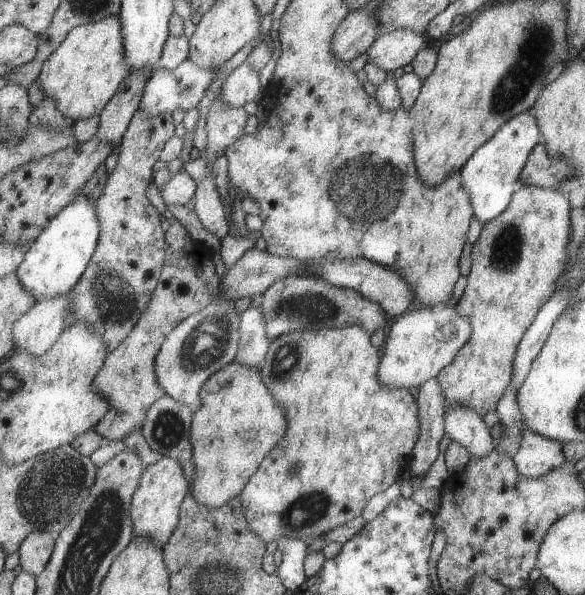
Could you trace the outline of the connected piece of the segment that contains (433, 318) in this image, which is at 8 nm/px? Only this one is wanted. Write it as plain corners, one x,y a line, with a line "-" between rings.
413,306
388,325
387,339
379,366
379,381
389,389
406,389
416,393
421,386
455,361
460,350
472,338
471,320
462,316
455,306

